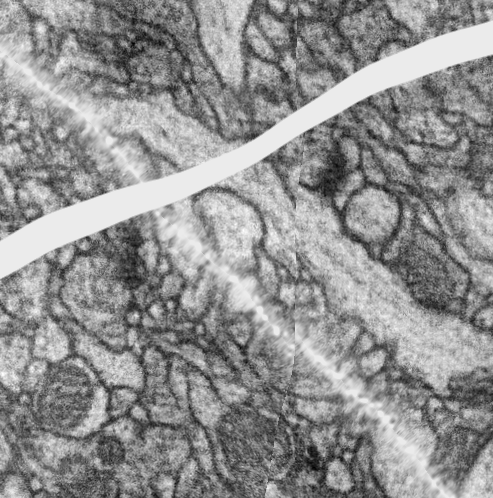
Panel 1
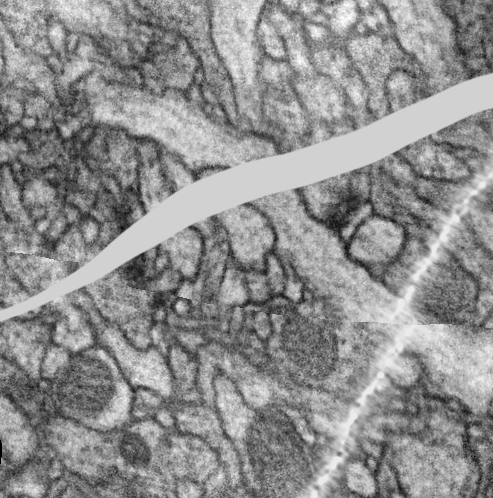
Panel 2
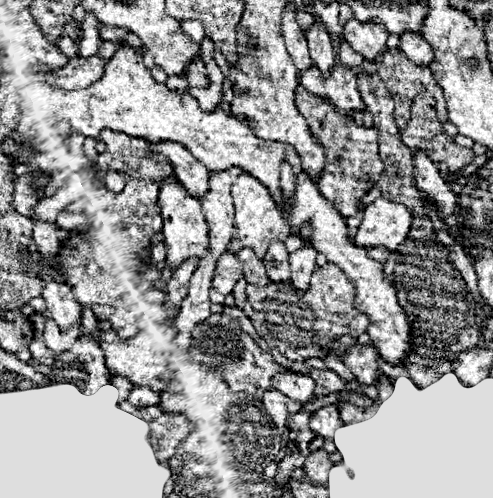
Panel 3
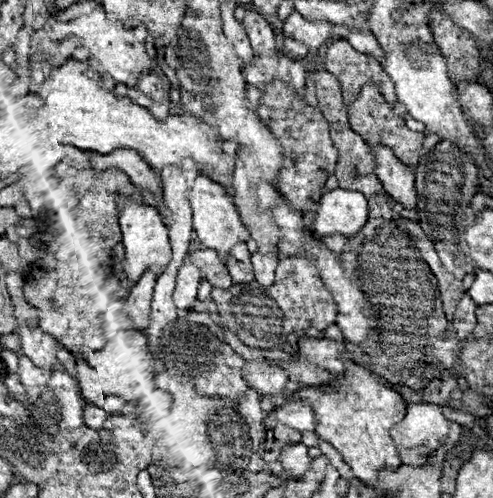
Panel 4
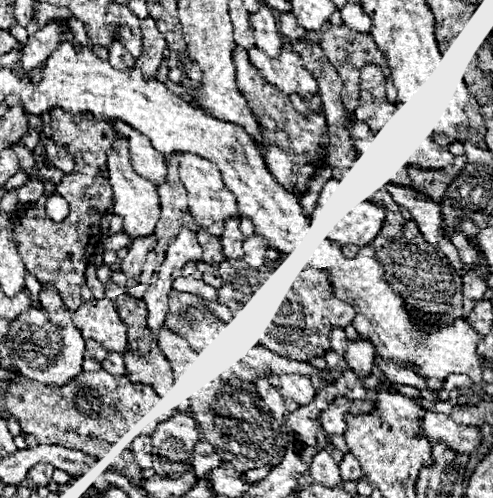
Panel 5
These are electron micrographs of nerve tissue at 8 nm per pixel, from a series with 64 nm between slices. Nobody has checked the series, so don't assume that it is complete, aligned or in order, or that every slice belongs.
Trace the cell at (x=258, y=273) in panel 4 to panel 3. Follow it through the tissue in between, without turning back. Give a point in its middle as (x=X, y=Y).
(x=304, y=263)

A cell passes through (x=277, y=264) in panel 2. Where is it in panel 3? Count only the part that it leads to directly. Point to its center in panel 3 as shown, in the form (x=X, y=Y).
(x=277, y=264)

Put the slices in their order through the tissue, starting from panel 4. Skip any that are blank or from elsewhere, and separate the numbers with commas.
4, 3, 5, 2, 1

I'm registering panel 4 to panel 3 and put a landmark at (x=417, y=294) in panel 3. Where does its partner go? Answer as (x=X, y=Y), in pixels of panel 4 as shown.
(x=382, y=281)

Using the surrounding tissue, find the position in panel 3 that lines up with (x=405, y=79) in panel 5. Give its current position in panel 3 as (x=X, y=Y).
(x=456, y=103)

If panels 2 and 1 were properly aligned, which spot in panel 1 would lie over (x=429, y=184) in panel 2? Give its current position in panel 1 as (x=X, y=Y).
(x=419, y=150)

